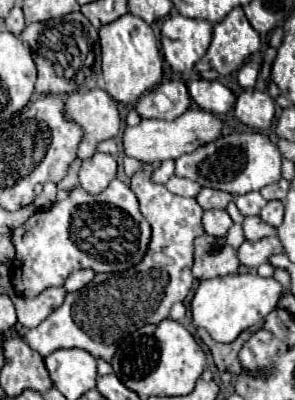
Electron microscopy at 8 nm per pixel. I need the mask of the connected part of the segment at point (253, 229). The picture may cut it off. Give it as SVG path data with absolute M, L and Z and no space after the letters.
M246 217L244 223L242 223L242 229L244 229L244 237L248 241L258 241L262 237L268 237L268 235L274 235L276 229L262 223L260 217Z

